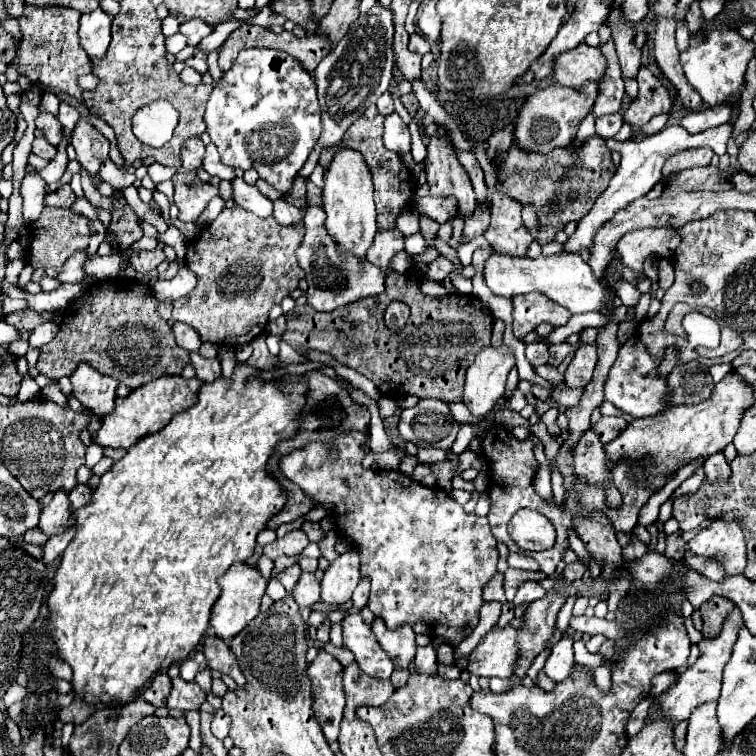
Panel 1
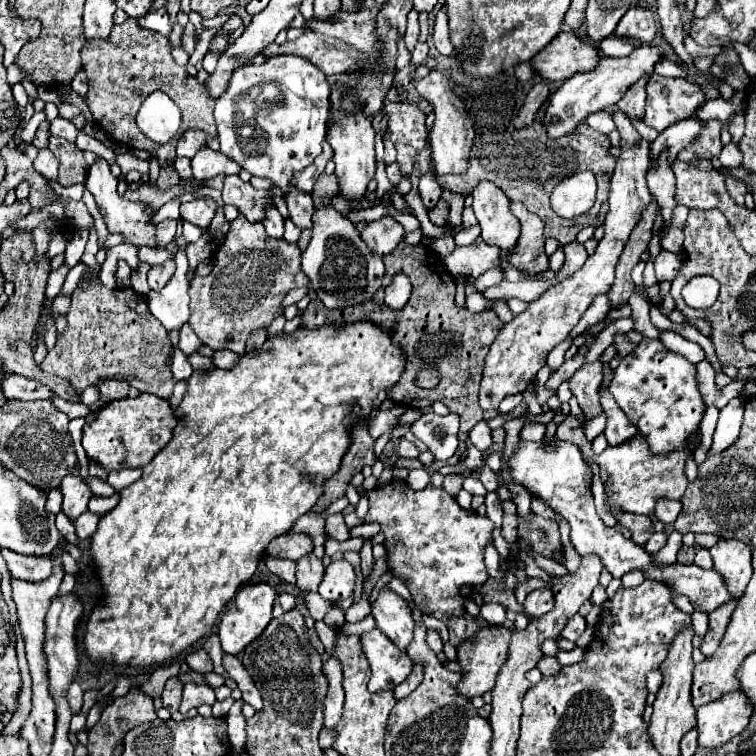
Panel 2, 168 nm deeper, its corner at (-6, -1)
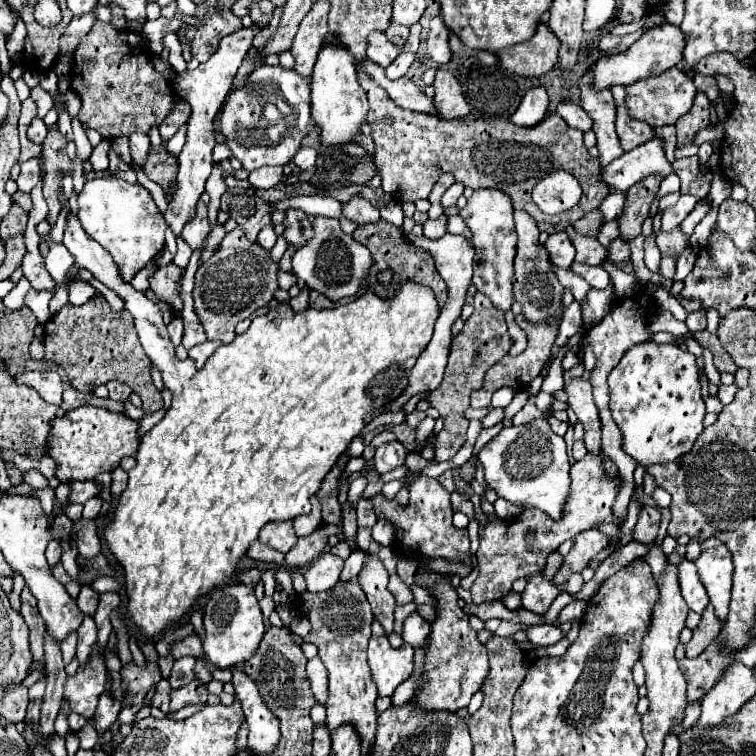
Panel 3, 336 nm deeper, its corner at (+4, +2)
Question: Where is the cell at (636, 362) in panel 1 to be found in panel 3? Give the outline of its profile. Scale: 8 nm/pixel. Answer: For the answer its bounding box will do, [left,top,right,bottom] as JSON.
[608,340,706,466]

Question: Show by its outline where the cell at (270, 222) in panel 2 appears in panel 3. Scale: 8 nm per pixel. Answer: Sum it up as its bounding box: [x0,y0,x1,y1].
[258,226,276,250]

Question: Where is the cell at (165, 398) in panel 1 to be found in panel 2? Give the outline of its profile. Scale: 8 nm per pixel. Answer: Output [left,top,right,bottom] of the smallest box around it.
[82,395,176,473]

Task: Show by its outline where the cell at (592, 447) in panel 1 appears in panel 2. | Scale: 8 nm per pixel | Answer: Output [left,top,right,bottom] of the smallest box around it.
[616,513,654,545]

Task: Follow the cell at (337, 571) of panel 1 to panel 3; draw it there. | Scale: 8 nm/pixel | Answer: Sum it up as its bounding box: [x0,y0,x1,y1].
[304,552,344,594]

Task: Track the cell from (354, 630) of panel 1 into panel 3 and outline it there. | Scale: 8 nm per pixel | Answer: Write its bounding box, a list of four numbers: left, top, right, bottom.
[368,636,414,696]

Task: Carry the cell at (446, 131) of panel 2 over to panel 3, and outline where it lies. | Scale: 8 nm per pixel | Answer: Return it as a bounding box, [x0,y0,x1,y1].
[434,68,470,120]

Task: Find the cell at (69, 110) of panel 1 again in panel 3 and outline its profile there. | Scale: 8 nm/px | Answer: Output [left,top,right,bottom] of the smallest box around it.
[28,118,48,144]

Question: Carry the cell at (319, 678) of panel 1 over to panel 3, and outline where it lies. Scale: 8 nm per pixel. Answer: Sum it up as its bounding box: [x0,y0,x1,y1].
[308,658,328,704]

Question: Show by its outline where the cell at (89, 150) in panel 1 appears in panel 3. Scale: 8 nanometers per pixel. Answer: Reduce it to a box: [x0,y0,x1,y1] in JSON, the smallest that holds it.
[78,178,164,280]

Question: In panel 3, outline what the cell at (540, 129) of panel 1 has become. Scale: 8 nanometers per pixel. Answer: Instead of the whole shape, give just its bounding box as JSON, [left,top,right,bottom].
[586,24,684,90]

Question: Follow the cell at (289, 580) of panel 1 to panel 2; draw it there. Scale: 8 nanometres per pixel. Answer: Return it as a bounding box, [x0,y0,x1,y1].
[266,557,296,583]

